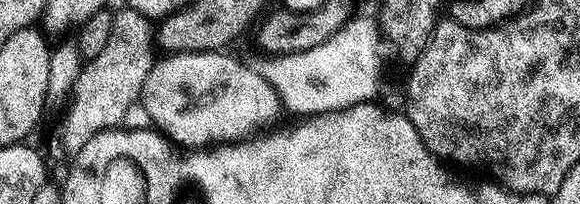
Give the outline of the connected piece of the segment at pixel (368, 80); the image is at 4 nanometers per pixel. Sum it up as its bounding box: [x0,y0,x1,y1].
[262,16,384,115]

